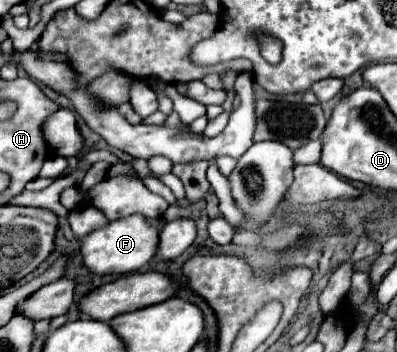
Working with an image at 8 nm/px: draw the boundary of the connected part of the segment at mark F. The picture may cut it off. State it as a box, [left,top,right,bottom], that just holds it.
[82,214,160,274]

